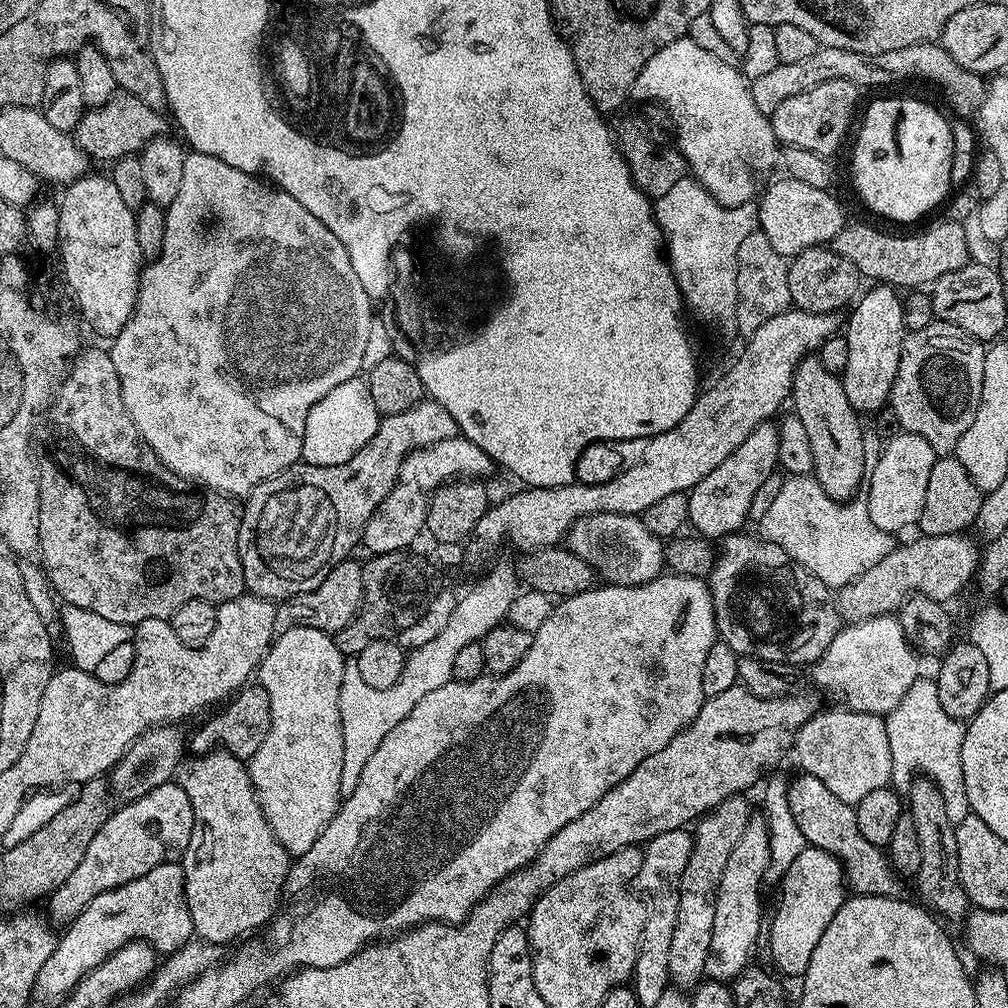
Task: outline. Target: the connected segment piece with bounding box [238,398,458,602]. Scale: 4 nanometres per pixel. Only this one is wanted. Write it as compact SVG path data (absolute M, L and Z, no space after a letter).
M425 398L410 406L410 410L402 410L402 414L383 417L374 436L344 464L318 466L297 462L274 478L262 482L248 493L240 514L238 554L242 562L245 589L251 595L273 602L314 590L314 586L318 586L318 582L330 574L334 565L353 555L352 547L361 543L366 522L370 522L370 514L378 510L382 498L390 494L400 479L400 467L405 456L418 448L429 448L432 444L448 440L457 432L454 418L450 418L450 410L442 407L437 400Z

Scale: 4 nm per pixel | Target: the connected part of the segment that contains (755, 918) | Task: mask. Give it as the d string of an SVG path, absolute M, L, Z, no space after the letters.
M753 815L748 821L746 830L742 830L742 838L738 838L738 846L730 850L730 859L726 861L726 870L722 870L722 882L716 891L716 905L714 906L714 934L710 934L710 954L706 954L705 977L709 980L731 982L749 967L752 947L756 939L762 936L762 920L760 924L760 888L765 887L764 875L770 860L769 821L763 815Z

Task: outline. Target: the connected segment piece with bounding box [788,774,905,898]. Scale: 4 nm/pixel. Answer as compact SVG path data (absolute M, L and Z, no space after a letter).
M807 774L799 775L791 777L788 785L788 800L790 813L805 836L806 844L826 850L840 860L847 887L855 895L869 898L903 897L905 881L900 873L892 869L887 851L874 846L874 842L866 842L866 838L858 834L858 818L854 815L853 805L842 802L842 798L838 798L835 794L830 794L830 790L826 790L826 786L818 782L818 778Z

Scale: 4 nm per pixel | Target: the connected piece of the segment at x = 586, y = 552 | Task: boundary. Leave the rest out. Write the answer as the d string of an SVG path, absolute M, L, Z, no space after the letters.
M599 512L589 516L579 516L573 523L566 537L566 546L582 562L592 568L601 581L622 586L645 584L661 575L665 567L665 541L646 530L639 515L610 514Z

